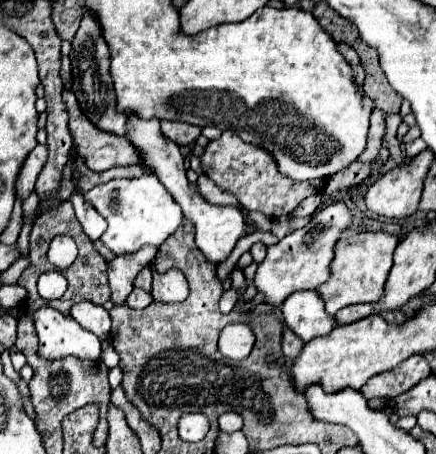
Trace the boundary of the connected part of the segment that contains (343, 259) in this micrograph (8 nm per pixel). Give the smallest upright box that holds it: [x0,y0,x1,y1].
[317,231,399,315]

